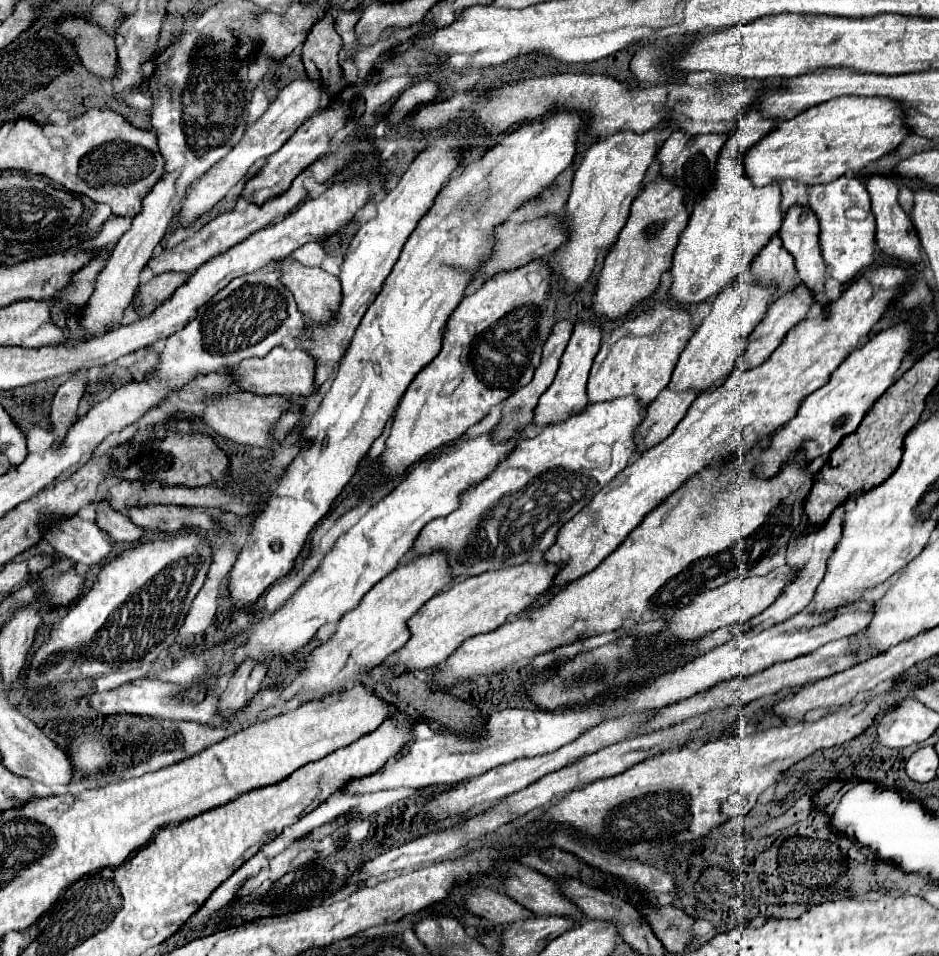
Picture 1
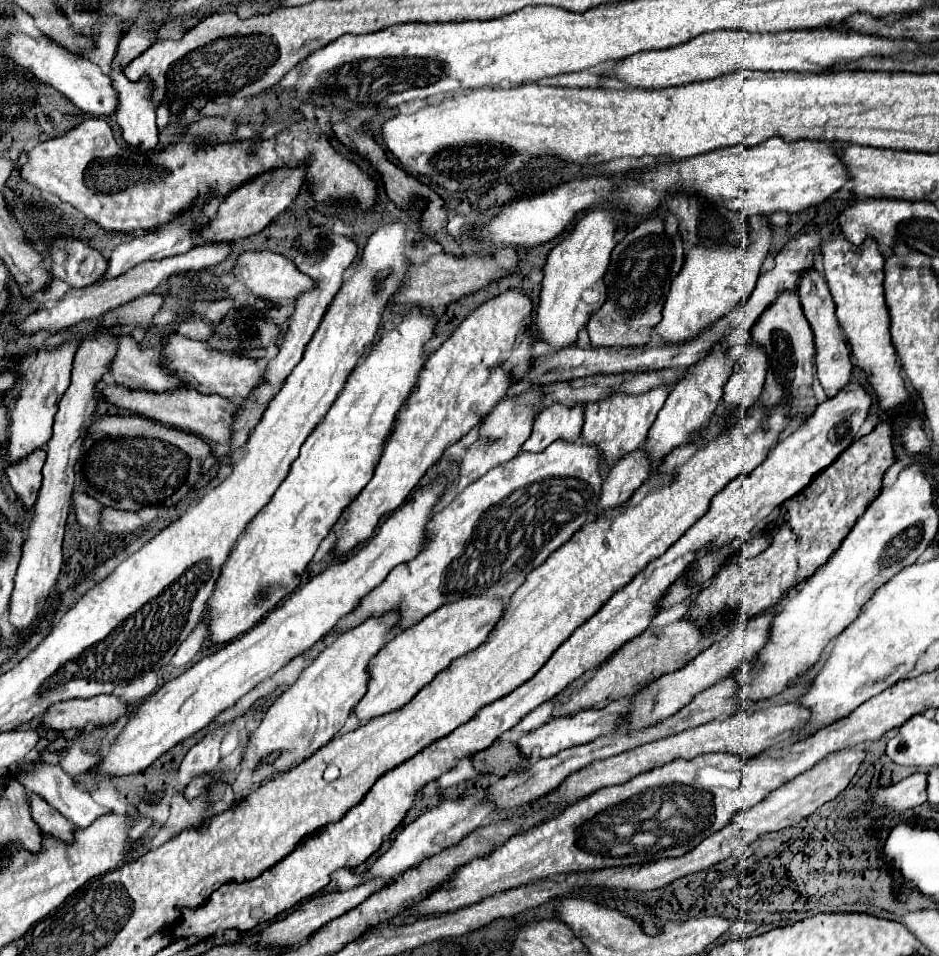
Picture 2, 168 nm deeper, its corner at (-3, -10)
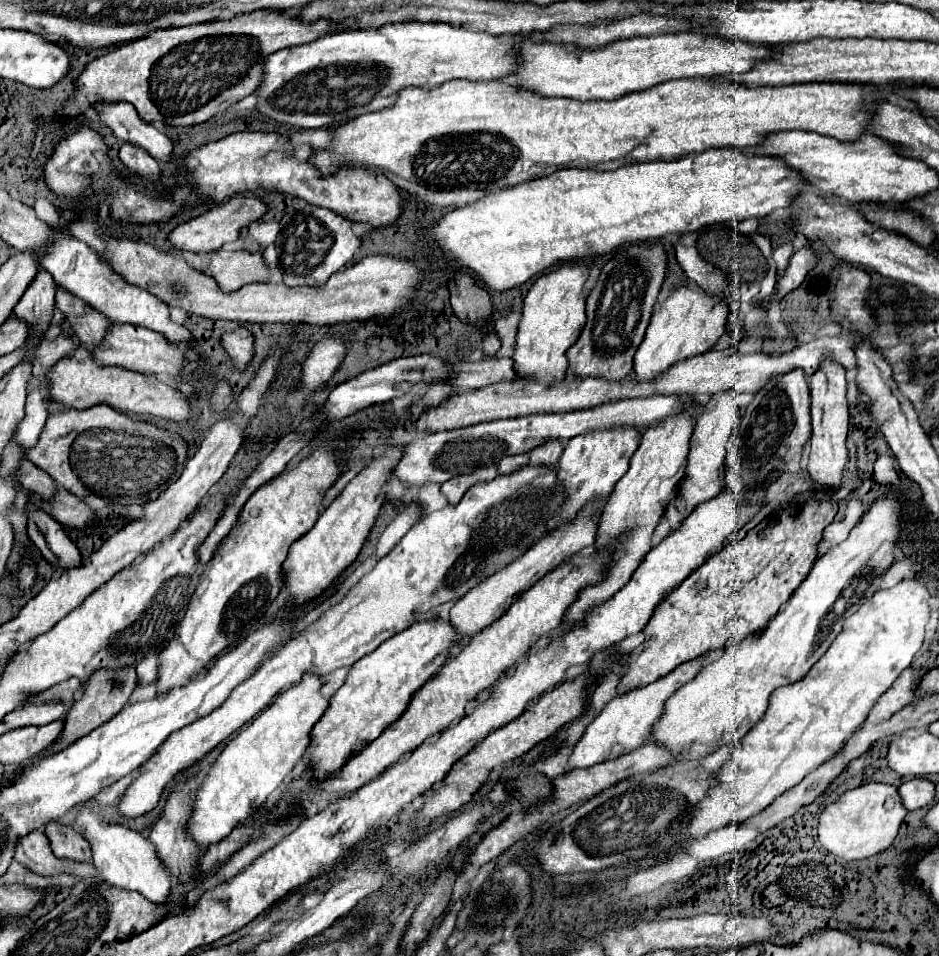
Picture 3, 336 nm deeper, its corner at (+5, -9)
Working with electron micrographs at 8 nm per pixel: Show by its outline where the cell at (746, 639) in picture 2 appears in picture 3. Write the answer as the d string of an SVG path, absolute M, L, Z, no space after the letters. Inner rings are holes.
M691 660L689 664L681 664L681 668L675 668L673 672L669 672L669 676L635 688L623 696L615 696L597 716L595 720L587 726L585 734L581 736L581 740L573 746L573 752L567 760L565 772L571 772L573 768L589 768L593 764L601 764L607 760L615 760L621 758L623 754L633 752L637 746L645 744L645 740L649 738L649 732L653 728L653 724L659 720L659 716L663 714L663 706L665 700L677 692L685 682L693 680L695 674L701 670L703 660Z

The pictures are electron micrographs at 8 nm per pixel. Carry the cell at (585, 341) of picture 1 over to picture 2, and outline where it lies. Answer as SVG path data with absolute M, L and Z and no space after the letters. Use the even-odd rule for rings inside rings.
M549 405L549 409L543 409L537 415L533 433L521 449L539 453L557 439L575 441L581 435L581 427L585 423L583 413L585 405L573 405L573 409L567 405Z

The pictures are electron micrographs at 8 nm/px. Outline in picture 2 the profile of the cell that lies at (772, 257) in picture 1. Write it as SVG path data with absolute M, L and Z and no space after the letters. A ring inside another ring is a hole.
M783 289L777 299L761 313L761 317L755 321L751 335L755 343L763 345L769 355L769 371L767 371L767 381L761 399L765 401L767 407L773 407L785 397L791 397L791 413L793 419L805 419L805 415L813 413L817 401L813 397L811 385L813 385L813 333L811 325L801 309L801 303L797 299L795 291Z

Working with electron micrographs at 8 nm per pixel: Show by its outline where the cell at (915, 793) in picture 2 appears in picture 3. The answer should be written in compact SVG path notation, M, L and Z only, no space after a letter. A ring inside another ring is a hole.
M863 784L847 790L833 804L827 804L819 816L819 842L827 852L843 860L865 860L887 850L905 818L907 810L901 804L895 786Z

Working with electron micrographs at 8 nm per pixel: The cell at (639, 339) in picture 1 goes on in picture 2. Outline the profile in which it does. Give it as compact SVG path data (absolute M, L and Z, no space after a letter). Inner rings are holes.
M649 389L649 393L639 393L639 395L613 393L613 397L605 397L605 401L597 401L597 405L587 405L581 437L587 443L599 445L603 451L603 465L611 467L613 461L639 449L645 443L647 431L653 425L657 411L663 407L667 395L669 395L667 389Z

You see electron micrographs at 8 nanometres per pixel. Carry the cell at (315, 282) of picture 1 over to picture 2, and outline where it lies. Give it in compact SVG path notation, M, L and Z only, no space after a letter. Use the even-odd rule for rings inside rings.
M247 251L247 253L243 253L239 257L233 273L257 297L265 297L275 305L289 305L301 293L313 289L313 279L309 275L301 273L299 269L295 269L291 259L287 259L283 255L277 255L277 253L271 253L271 251Z

